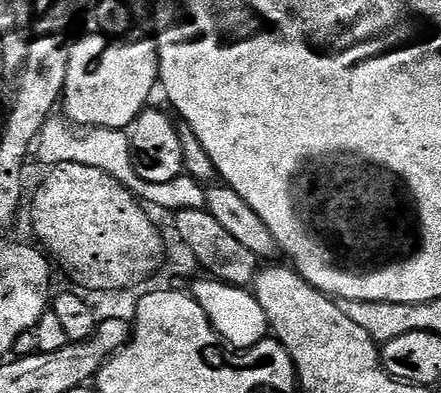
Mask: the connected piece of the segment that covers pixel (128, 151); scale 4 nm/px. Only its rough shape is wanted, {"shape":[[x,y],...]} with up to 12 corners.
{"shape":[[53,118],[37,160],[94,166],[136,198],[150,188],[134,170],[128,133]]}

